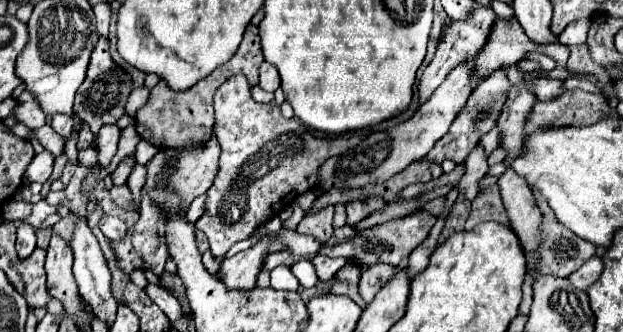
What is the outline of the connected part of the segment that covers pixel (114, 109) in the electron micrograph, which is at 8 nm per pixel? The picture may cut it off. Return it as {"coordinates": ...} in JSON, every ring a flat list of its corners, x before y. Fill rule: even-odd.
{"coordinates":[[98,38,94,50,92,50,92,58,88,64,88,74,86,80,80,84,80,90,76,92,76,102,74,102,74,112,80,116,82,122,86,122,90,126,92,132,98,134,98,130,104,124,116,124,116,120,120,116,124,116,124,106,126,100,130,96,132,90,132,80,130,76,120,70,108,52,108,38]]}

